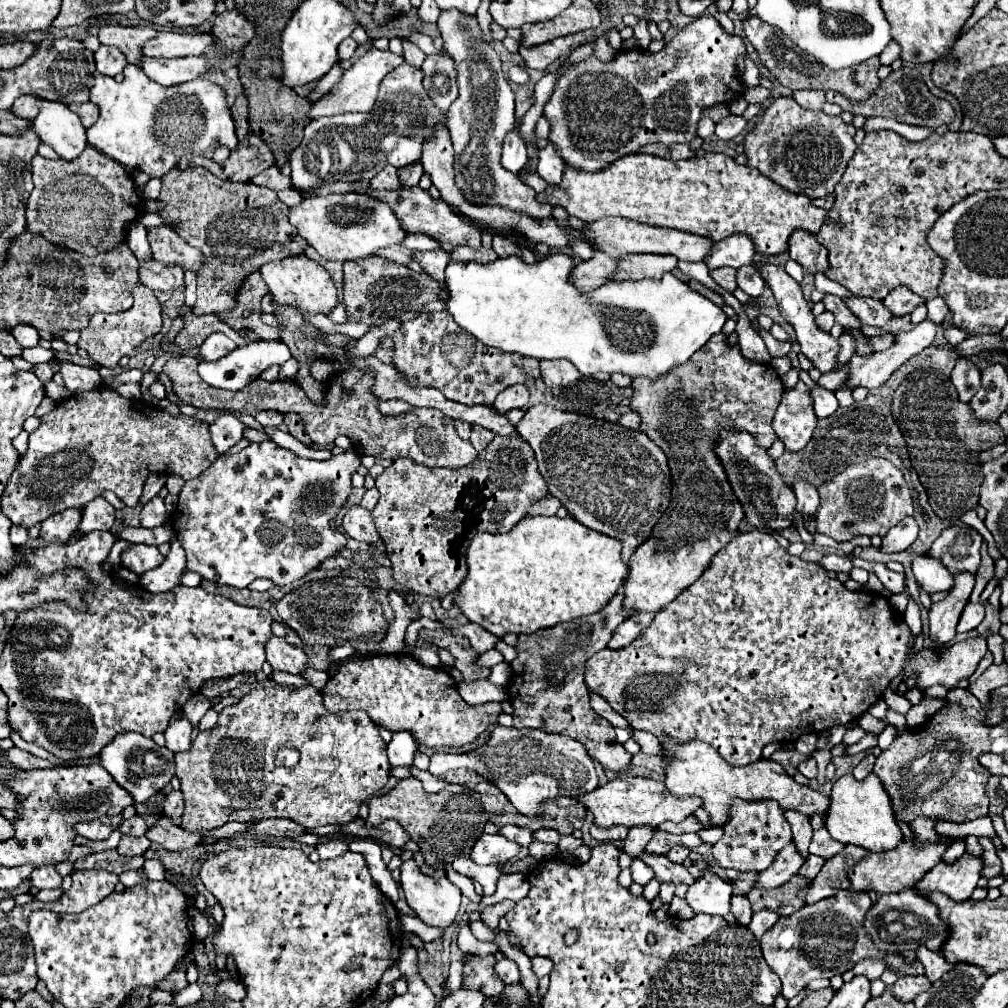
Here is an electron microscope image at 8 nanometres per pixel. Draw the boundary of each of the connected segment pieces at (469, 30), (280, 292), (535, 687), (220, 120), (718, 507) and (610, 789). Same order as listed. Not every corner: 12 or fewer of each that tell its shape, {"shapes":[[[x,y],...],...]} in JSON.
{"shapes":[[[477,16],[437,20],[459,96],[447,110],[455,184],[471,204],[539,222],[499,162],[515,94]],[[305,254],[261,266],[279,304],[329,314],[337,288]],[[623,588],[599,612],[515,646],[515,728],[585,744],[625,774],[631,754],[589,706],[583,664],[627,620]],[[97,72],[89,144],[151,178],[239,144],[211,80]],[[723,334],[633,378],[669,456],[669,508],[629,558],[625,610],[657,614],[737,536],[713,444],[769,448],[785,388]],[[621,776],[579,798],[597,826],[681,822],[703,806]]]}

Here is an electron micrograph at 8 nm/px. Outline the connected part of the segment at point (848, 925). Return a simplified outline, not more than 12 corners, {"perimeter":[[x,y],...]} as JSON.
{"perimeter":[[841,890],[781,916],[761,938],[789,1000],[877,952],[867,892]]}

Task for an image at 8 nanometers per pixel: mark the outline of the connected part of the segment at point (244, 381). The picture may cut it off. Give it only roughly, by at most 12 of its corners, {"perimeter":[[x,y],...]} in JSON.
{"perimeter":[[251,342],[200,362],[209,386],[241,390],[265,368],[285,364],[283,342]]}

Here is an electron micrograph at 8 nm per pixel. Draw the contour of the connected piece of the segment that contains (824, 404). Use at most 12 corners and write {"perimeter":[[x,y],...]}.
{"perimeter":[[807,372],[799,378],[811,388],[817,418],[839,408],[833,390],[821,388]]}

